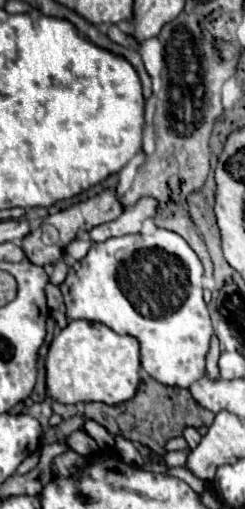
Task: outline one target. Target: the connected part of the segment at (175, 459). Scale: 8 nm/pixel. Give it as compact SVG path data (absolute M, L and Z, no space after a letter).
M182 450L182 452L166 452L166 454L164 454L164 462L166 462L168 466L186 466L188 454L190 454L190 450Z

